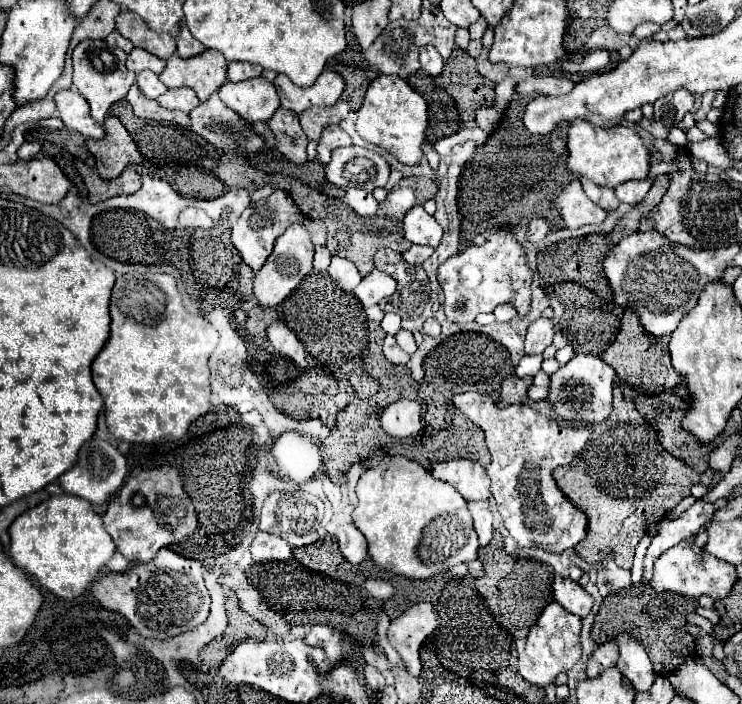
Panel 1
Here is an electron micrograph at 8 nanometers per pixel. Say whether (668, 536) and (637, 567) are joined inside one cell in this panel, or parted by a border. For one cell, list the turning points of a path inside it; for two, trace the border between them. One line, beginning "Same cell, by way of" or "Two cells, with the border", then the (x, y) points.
Two cells, with the border (642, 582), (642, 577), (644, 575), (644, 559), (646, 557), (648, 547), (650, 546), (650, 543), (652, 543), (653, 538)

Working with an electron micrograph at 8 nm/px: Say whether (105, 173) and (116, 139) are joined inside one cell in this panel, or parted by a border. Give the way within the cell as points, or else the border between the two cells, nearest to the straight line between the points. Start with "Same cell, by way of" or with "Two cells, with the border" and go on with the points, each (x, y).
Same cell, by way of (111, 145)

